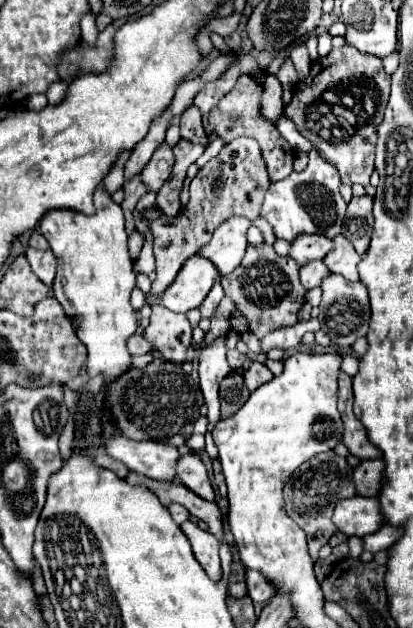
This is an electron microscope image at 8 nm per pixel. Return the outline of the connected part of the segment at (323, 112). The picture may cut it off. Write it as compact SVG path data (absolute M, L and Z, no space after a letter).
M346 43L338 49L332 47L326 57L318 57L312 63L312 71L314 73L310 75L310 83L294 93L288 107L284 107L284 113L296 123L298 131L314 145L314 149L318 149L318 153L324 155L324 159L338 169L342 183L360 183L366 187L370 183L370 175L374 173L376 125L384 117L384 109L390 95L390 75L382 67L382 57L360 53L358 49L352 49L352 45Z

